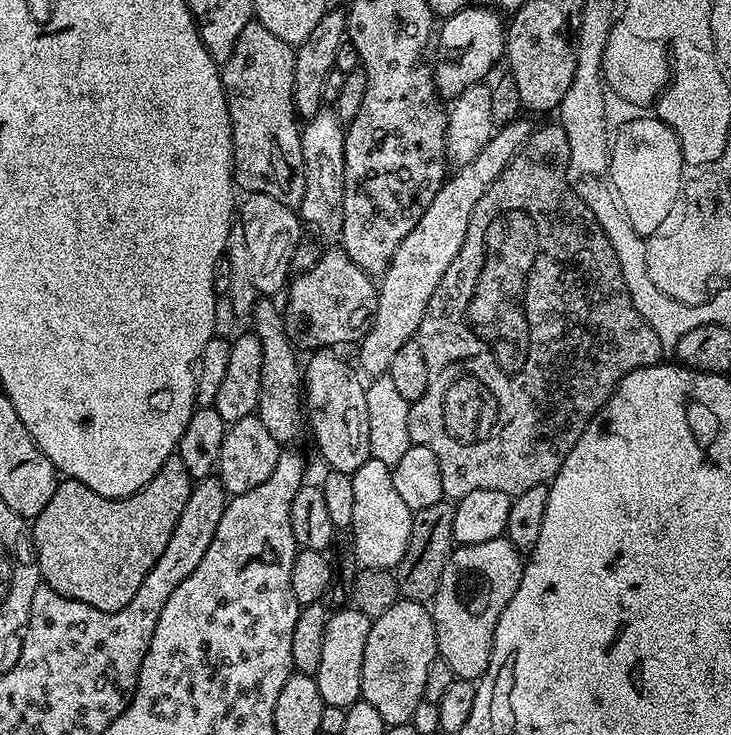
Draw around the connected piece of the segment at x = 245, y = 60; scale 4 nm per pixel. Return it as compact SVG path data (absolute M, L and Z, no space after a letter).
M255 18L238 34L234 54L222 65L232 119L232 174L237 189L270 194L282 206L299 209L306 194L301 125L292 101L296 48L270 34Z

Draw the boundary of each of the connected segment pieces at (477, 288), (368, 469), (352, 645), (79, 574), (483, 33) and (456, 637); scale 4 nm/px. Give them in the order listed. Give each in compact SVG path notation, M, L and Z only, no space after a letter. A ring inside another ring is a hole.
M552 122L545 128L537 127L520 153L502 170L502 174L492 183L490 190L478 198L478 206L474 206L474 214L470 214L470 226L466 230L466 238L462 242L462 250L458 250L458 258L450 262L450 270L442 274L442 282L438 282L438 290L430 298L426 306L426 314L420 323L420 330L414 339L420 345L422 358L426 358L426 394L422 398L411 401L407 420L409 438L412 444L426 446L434 450L434 458L438 458L438 470L442 470L442 490L449 501L455 502L466 498L474 490L502 490L507 496L517 496L530 486L548 484L558 474L562 462L566 462L566 454L574 450L578 438L586 430L586 426L595 418L596 411L612 396L612 391L635 368L645 368L651 364L661 363L666 345L660 341L658 334L650 330L646 318L634 310L634 302L630 298L630 290L626 290L626 282L622 278L622 266L618 266L618 254L614 254L614 246L610 246L610 238L598 226L598 218L594 218L594 210L574 194L568 181L568 163L570 162L570 142L566 138L566 130L559 123ZM534 350L534 362L528 366L528 354Z
M369 458L358 466L356 472L351 473L354 486L354 518L352 519L352 552L360 568L395 569L402 562L402 554L406 554L406 546L410 542L410 526L412 525L412 508L402 502L398 490L394 487L391 467L385 462Z
M351 606L344 607L341 612L333 611L326 622L326 634L322 634L322 663L315 677L324 705L346 709L355 700L361 699L362 654L366 654L366 638L370 638L373 617Z
M174 454L169 460L162 462L162 470L158 470L158 474L154 474L154 478L150 478L150 482L146 482L146 486L142 486L142 490L117 500L106 498L77 480L61 479L57 483L54 494L50 494L50 502L46 502L46 510L42 510L42 514L34 517L30 524L32 543L36 545L36 565L40 567L43 583L66 598L86 602L86 606L94 606L103 612L122 610L122 606L129 604L134 598L134 594L138 594L138 586L142 586L142 578L146 578L146 574L150 574L154 562L158 562L158 558L162 558L162 550L166 550L166 542L170 542L170 534L174 534L174 526L178 526L178 517L182 514L182 510L186 510L186 501L190 499L193 483L192 476L186 470L186 466L182 466L182 458L179 454Z
M463 8L447 17L441 23L444 24L441 28L439 25L438 35L434 40L437 56L434 79L436 90L445 101L451 102L458 94L462 94L462 90L481 83L485 79L484 75L499 60L501 63L506 52L506 24L500 19L501 13L491 8Z
M506 538L453 547L446 570L442 570L442 582L430 604L432 621L436 627L436 650L439 659L445 660L450 666L453 677L476 682L488 669L498 618L502 618L502 610L506 610L510 598L514 598L518 582L522 582L524 566L521 552Z

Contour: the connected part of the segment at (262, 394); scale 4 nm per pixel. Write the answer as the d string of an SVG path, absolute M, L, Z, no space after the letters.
M268 298L257 299L250 315L251 331L262 346L262 386L258 390L255 415L280 445L292 446L306 428L302 419L302 364L296 361L297 349L284 330L284 312L272 303Z

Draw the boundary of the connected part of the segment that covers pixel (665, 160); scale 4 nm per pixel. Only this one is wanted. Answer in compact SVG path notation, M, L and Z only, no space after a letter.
M627 102L619 103L618 122L626 122L626 132L620 136L618 144L610 144L608 172L610 175L610 183L614 189L619 204L624 209L624 213L628 215L629 229L637 232L647 242L647 240L650 239L650 230L654 230L654 228L658 230L658 228L662 228L662 224L666 224L666 222L660 222L660 220L666 216L666 212L668 212L668 208L670 208L670 202L672 202L672 198L674 198L674 194L676 194L676 188L678 188L678 172L682 172L682 154L684 154L684 142L682 142L682 140L678 140L678 138L674 136L674 132L672 132L672 118L670 118L670 122L668 122L668 124L662 124L662 122L658 122L656 118L648 118L648 116L642 112L643 106L643 104L629 104Z

